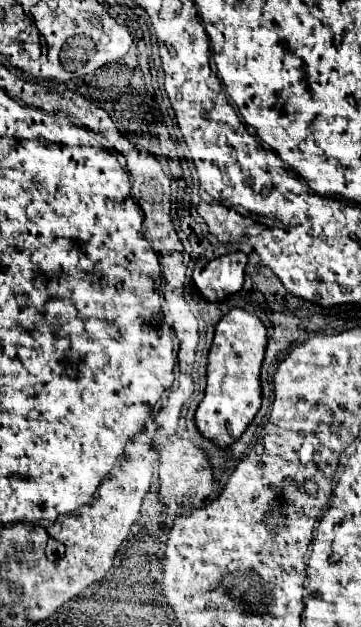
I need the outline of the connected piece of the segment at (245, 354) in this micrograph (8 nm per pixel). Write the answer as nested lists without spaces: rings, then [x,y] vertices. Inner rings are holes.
[[[231,309],[217,323],[215,339],[209,351],[207,391],[195,413],[195,425],[199,433],[217,447],[231,447],[245,433],[245,429],[261,407],[259,371],[265,347],[267,333],[263,323],[255,315],[243,309]]]

